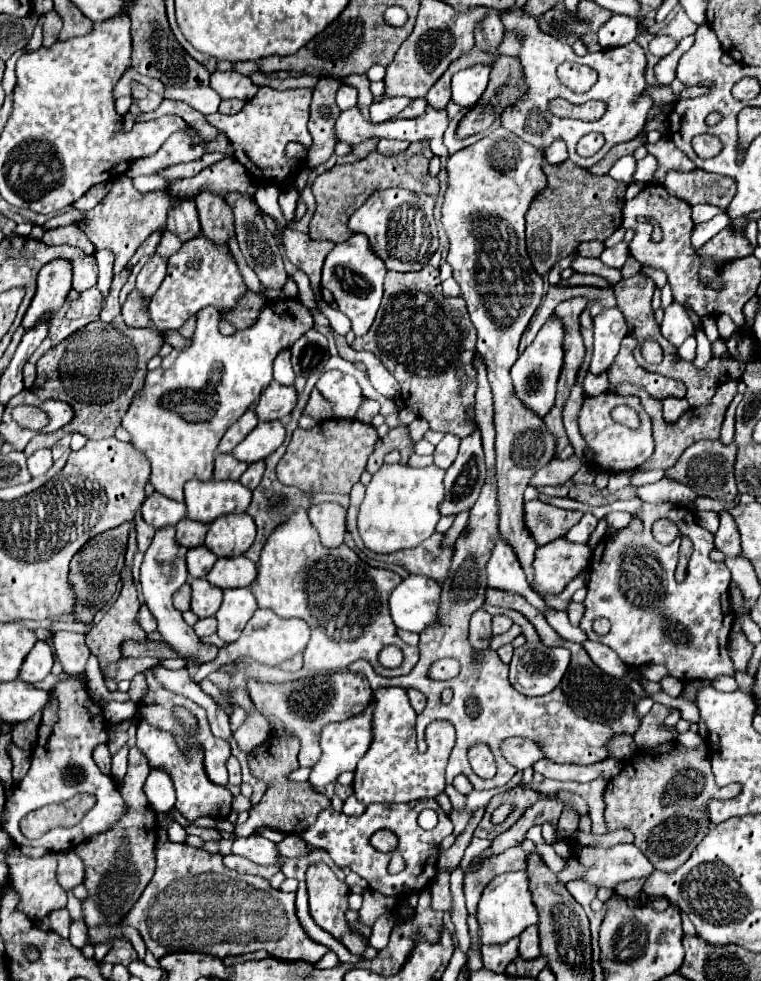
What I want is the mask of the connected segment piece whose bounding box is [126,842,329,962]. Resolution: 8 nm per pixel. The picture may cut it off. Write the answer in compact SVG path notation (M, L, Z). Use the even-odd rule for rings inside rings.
M166 842L156 852L156 874L138 904L134 904L130 910L130 916L126 916L126 924L134 926L142 934L146 948L156 958L170 952L204 952L226 958L234 954L268 950L270 956L284 960L318 962L329 951L326 946L310 940L300 928L300 920L296 916L296 894L276 890L264 878L228 870L222 864L222 854L212 854L204 848L192 848L188 844L176 842Z

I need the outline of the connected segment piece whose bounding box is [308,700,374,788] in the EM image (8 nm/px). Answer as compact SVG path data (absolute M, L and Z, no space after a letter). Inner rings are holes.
M374 700L368 704L368 708L360 714L350 716L348 720L326 724L320 732L320 748L322 748L322 758L318 760L316 766L312 766L310 774L310 784L316 788L322 788L330 782L336 782L336 778L342 772L354 772L358 760L368 752L370 742L372 742L372 712L374 712Z

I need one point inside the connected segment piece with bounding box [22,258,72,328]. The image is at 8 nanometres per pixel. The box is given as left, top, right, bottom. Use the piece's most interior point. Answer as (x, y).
(54, 281)

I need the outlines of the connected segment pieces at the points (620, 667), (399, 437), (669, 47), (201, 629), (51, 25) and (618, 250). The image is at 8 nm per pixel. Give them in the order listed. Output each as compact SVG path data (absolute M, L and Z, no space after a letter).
M592 642L592 644L584 644L588 656L592 658L592 662L602 670L606 672L608 676L612 678L624 678L628 668L626 664L618 658L618 654L614 650L610 650L608 646L600 644L600 642Z
M394 428L388 432L388 436L380 438L376 443L374 452L368 458L368 466L366 470L370 474L376 474L378 468L382 466L384 457L388 452L392 450L398 450L402 454L402 462L406 464L408 458L414 454L414 442L410 438L410 432L408 428Z
M654 36L654 40L650 42L650 50L658 58L670 54L674 48L676 48L676 40L670 36Z
M212 616L212 618L204 618L204 620L198 620L196 626L194 626L194 632L200 636L200 638L206 638L210 634L217 632L217 620Z
M56 10L44 14L44 24L42 24L42 32L44 32L44 46L50 46L58 40L58 34L62 30L62 18Z
M620 242L620 244L614 246L614 248L606 248L606 250L602 252L602 256L600 256L600 260L602 260L604 264L610 264L610 266L614 266L614 268L622 268L624 262L626 262L626 258L628 258L628 246L626 246L624 242Z

